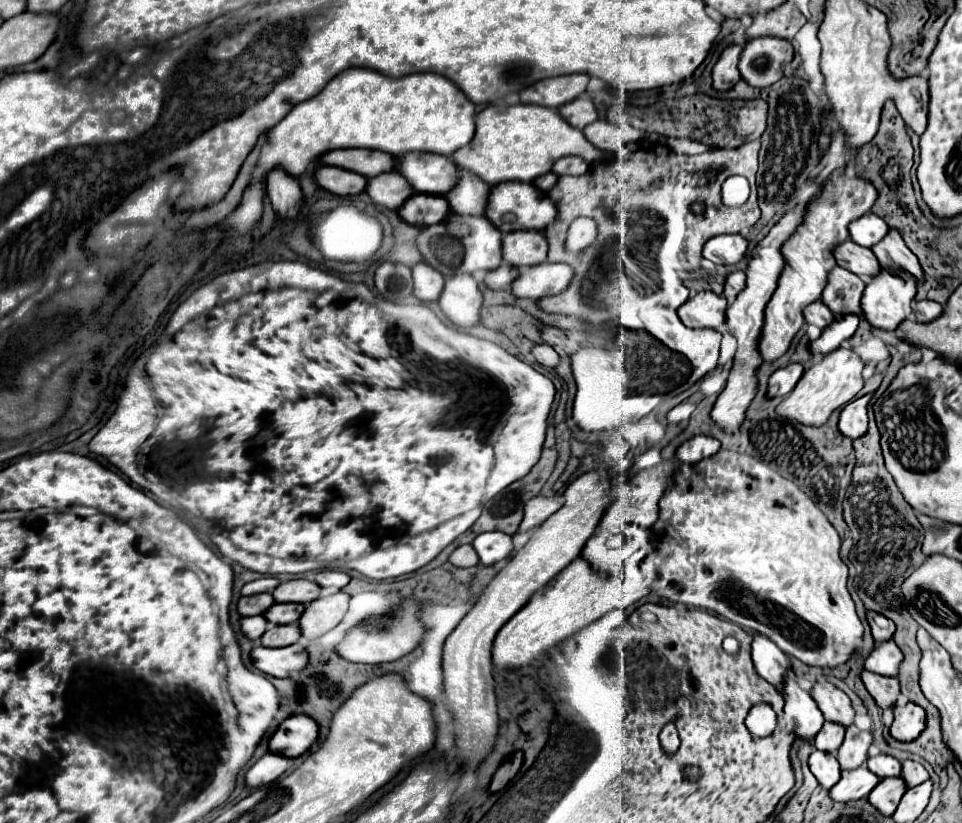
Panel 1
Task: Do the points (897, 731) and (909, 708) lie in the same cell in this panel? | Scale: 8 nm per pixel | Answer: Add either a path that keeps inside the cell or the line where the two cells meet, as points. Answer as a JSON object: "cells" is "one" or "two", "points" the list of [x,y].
{"cells":"one","points":[[901,720]]}

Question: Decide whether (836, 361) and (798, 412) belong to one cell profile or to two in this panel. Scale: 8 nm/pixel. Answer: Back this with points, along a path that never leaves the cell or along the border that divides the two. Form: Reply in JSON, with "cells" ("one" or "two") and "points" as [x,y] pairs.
{"cells":"one","points":[[834,376],[822,395]]}

